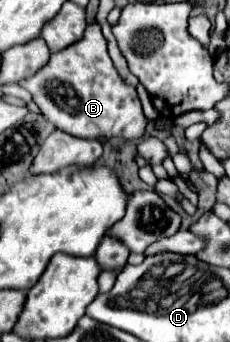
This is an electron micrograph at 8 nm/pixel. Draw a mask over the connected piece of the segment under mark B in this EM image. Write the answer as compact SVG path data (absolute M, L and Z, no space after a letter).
M96 22L88 24L82 40L52 54L44 68L40 68L34 76L20 80L18 84L32 94L32 100L38 104L40 112L56 128L70 132L72 136L98 140L114 136L136 140L144 136L148 118L142 112L136 88L120 80L108 56L102 30Z

